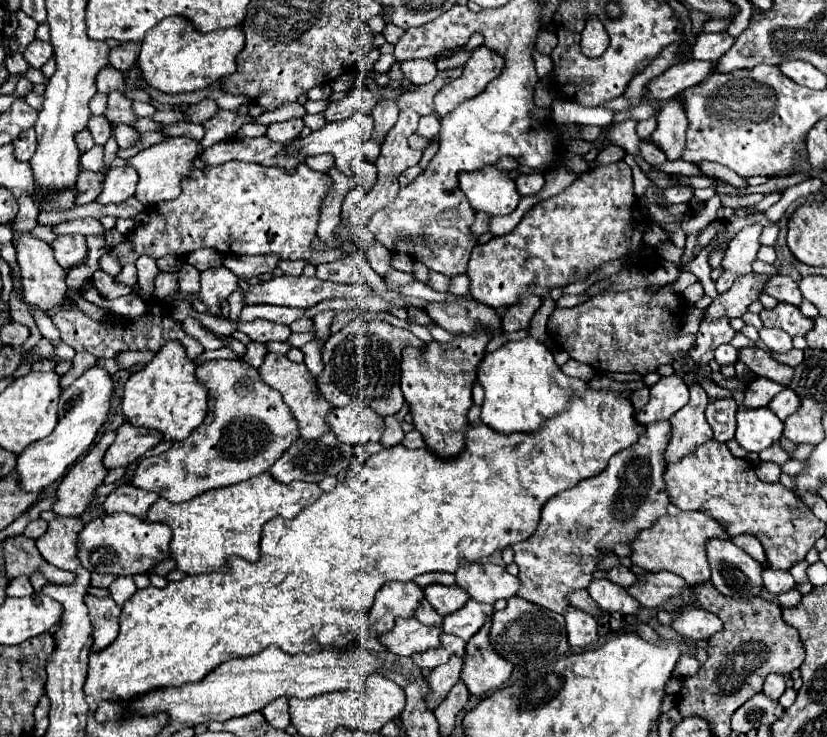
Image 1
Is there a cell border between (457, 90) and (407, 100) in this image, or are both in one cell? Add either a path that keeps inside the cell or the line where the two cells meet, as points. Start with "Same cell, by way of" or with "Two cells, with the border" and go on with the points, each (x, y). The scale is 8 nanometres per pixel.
Two cells, with the border (436, 115), (434, 97), (443, 86), (461, 76), (462, 67)

